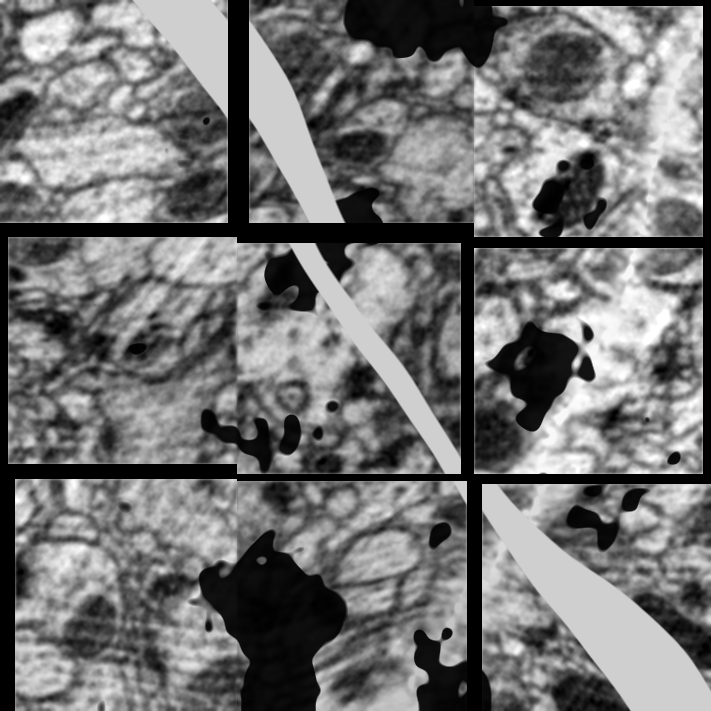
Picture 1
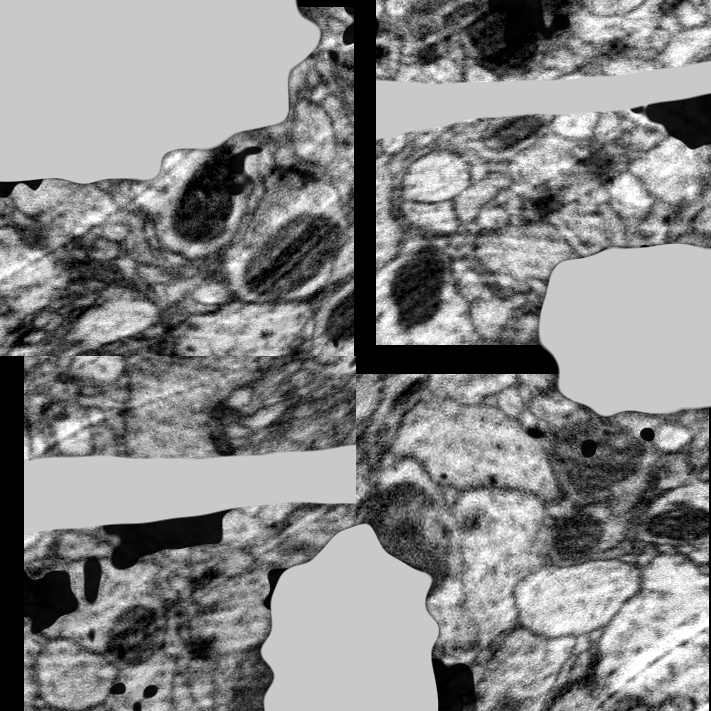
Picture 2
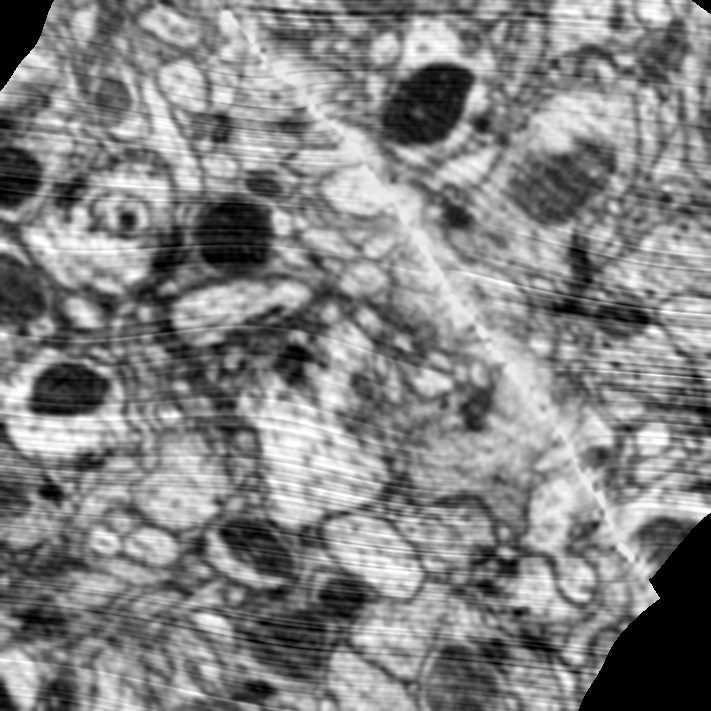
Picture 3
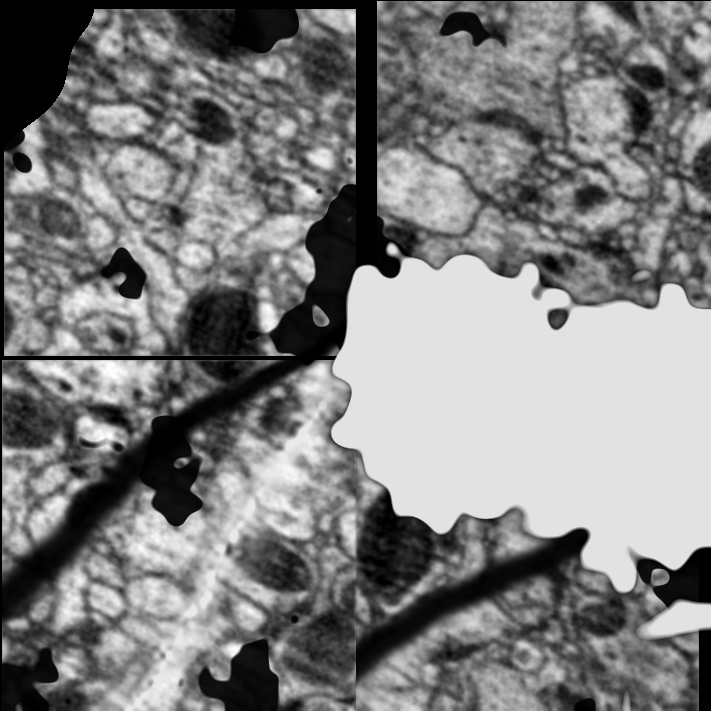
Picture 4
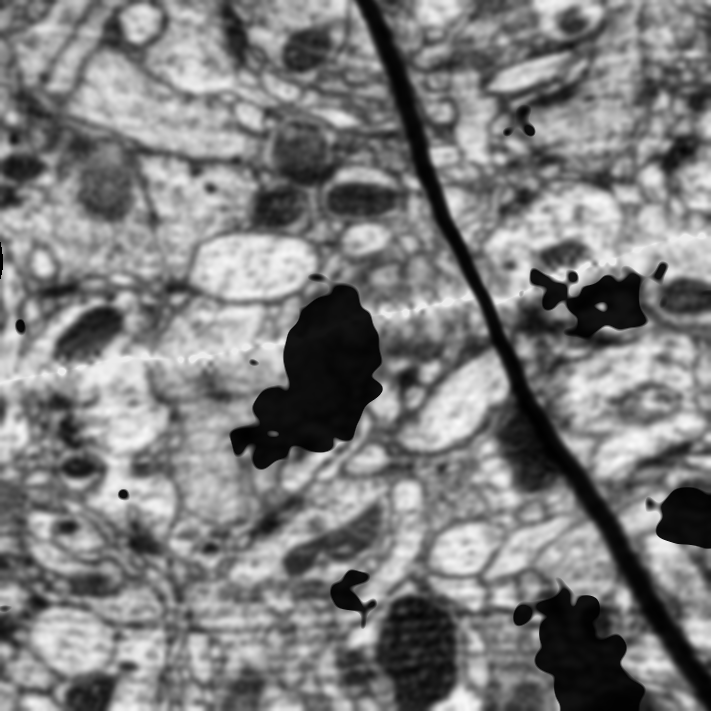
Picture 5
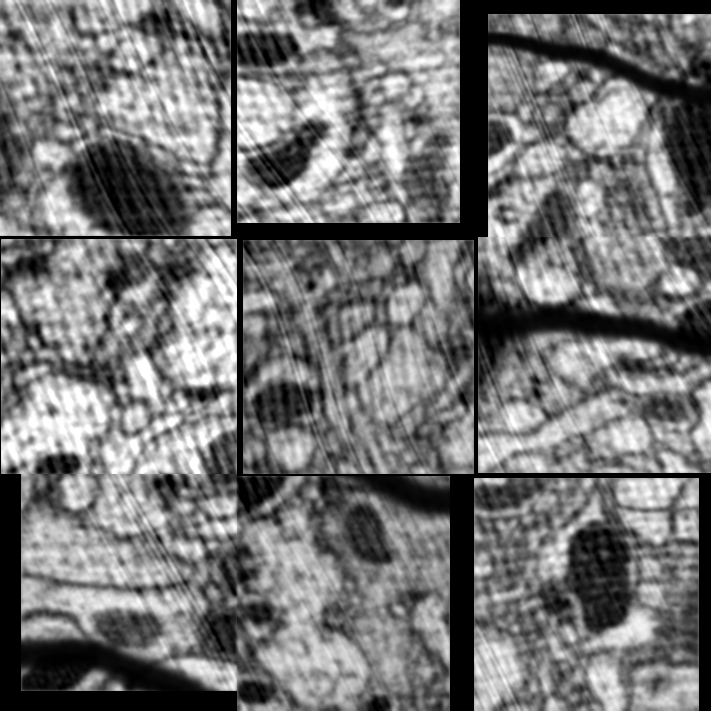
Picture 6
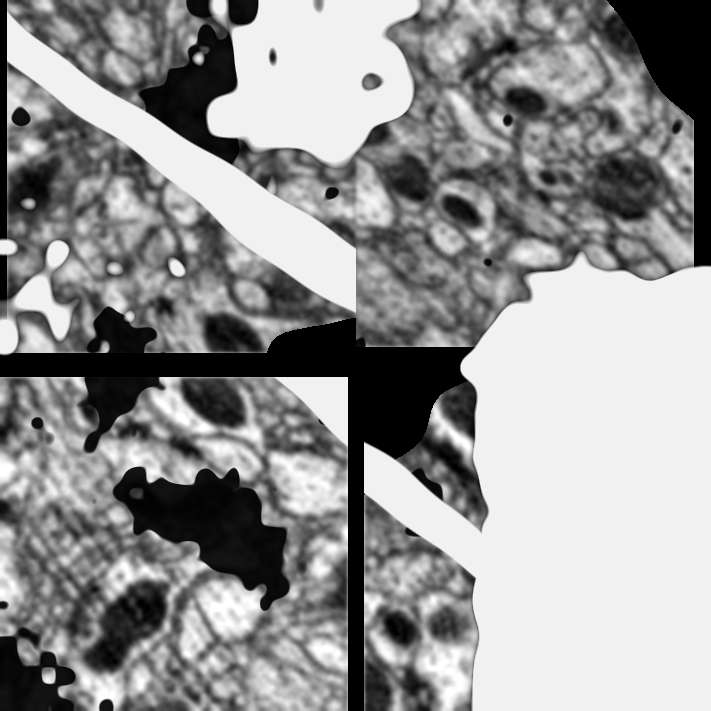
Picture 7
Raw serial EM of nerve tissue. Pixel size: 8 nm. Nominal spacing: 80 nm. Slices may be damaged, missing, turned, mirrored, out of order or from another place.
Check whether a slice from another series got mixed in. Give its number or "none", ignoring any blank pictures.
none

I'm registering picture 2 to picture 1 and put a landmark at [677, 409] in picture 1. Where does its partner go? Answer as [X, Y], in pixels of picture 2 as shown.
[680, 38]

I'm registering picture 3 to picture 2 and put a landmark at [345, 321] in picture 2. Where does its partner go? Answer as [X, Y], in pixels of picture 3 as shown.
[22, 176]

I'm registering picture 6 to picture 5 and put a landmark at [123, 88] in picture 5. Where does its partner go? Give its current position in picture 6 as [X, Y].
[66, 544]

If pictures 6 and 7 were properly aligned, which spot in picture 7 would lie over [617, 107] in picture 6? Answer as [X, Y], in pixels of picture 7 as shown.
[341, 488]

